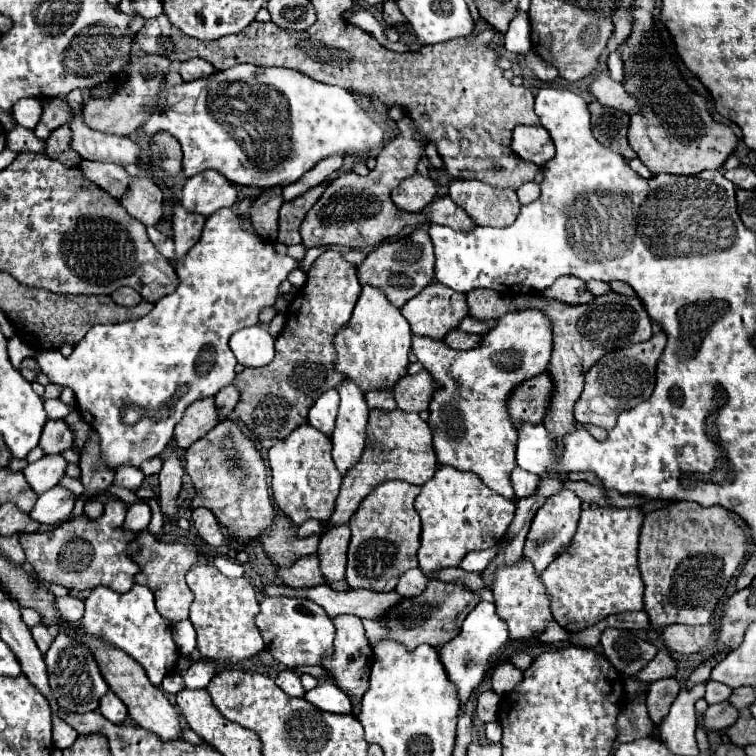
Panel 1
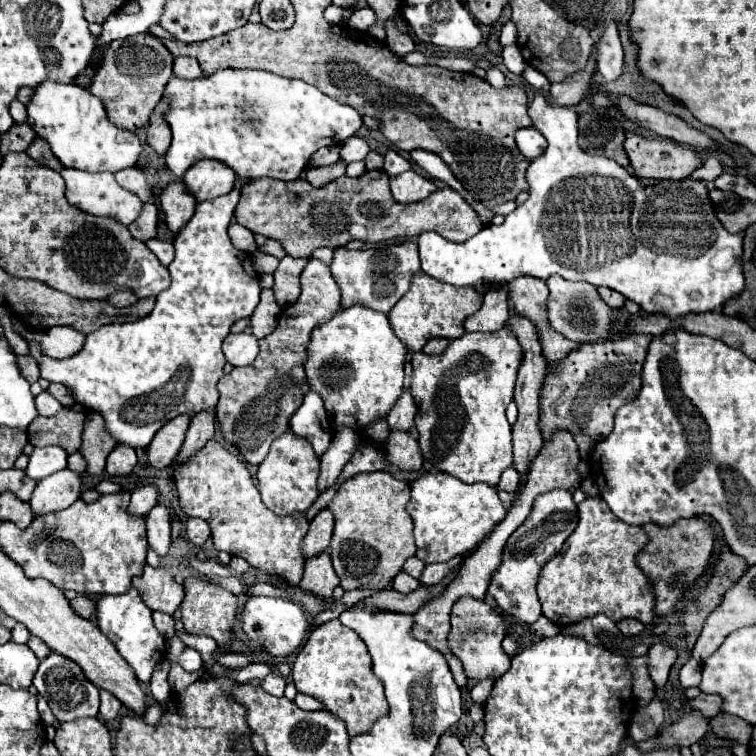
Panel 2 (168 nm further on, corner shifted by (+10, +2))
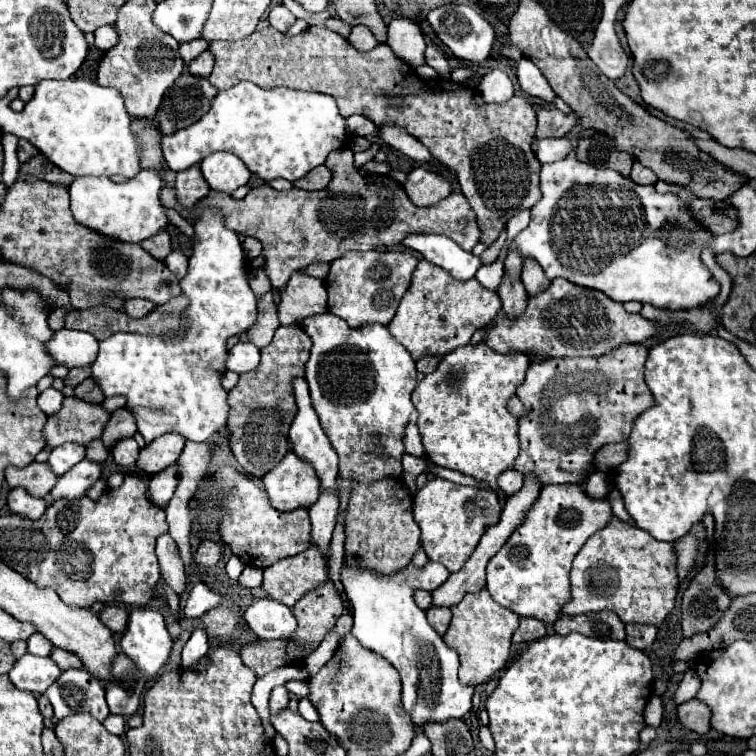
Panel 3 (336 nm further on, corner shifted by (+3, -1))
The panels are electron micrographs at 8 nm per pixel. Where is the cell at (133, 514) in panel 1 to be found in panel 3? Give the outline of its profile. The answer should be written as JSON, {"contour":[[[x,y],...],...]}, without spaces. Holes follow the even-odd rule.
{"contour":[[[176,464],[170,466],[170,468],[166,468],[164,472],[158,472],[158,474],[152,476],[148,494],[150,494],[150,502],[154,506],[164,508],[168,504],[168,500],[172,498],[174,490],[176,490],[176,476],[178,476]]]}

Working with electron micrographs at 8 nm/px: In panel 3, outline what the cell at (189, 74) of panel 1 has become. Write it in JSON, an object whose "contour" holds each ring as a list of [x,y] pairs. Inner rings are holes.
{"contour":[[[206,50],[206,52],[202,52],[198,58],[194,58],[194,60],[188,64],[188,72],[194,74],[194,76],[208,78],[210,72],[212,72],[212,66],[214,66],[214,56]]]}

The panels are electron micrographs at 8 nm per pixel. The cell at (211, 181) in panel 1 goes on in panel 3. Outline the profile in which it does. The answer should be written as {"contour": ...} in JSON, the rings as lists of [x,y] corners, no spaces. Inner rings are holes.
{"contour":[[[214,152],[212,156],[206,156],[200,162],[200,170],[214,192],[232,194],[250,180],[250,172],[244,162],[230,152]]]}

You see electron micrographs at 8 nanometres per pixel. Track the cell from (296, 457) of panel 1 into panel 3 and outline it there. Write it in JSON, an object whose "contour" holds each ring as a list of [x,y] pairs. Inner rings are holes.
{"contour":[[[292,450],[286,452],[276,468],[262,478],[262,482],[270,504],[280,512],[310,508],[320,494],[320,480],[316,478],[316,472],[302,458],[296,458]]]}

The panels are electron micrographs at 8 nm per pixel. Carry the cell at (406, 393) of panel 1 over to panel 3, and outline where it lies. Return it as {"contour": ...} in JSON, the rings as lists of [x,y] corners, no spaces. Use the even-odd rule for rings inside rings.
{"contour":[[[408,422],[406,430],[404,430],[404,448],[408,454],[412,456],[422,456],[424,454],[424,446],[422,446],[422,440],[420,440],[420,432],[418,432],[418,426],[416,422]]]}

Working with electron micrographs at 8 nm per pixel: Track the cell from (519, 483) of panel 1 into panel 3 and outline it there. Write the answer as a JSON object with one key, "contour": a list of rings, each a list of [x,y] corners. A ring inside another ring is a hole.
{"contour":[[[506,470],[504,474],[500,474],[500,478],[498,478],[498,486],[500,486],[500,490],[504,492],[504,494],[514,494],[514,492],[518,492],[520,488],[522,488],[522,482],[524,482],[524,476],[520,474],[520,472],[516,472],[516,470]]]}

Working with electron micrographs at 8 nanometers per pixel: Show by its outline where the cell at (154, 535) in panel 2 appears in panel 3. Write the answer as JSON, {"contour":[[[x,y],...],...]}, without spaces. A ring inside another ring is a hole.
{"contour":[[[162,534],[156,540],[156,556],[158,556],[158,562],[160,562],[162,580],[168,582],[176,594],[182,594],[184,582],[186,582],[184,564],[180,560],[176,542],[172,542],[172,538],[168,534]]]}

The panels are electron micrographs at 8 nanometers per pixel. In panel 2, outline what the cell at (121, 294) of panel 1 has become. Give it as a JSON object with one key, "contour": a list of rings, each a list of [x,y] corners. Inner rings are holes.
{"contour":[[[117,291],[117,293],[109,295],[107,301],[109,301],[111,305],[115,305],[115,307],[129,307],[129,305],[137,303],[139,297],[137,297],[133,291]]]}

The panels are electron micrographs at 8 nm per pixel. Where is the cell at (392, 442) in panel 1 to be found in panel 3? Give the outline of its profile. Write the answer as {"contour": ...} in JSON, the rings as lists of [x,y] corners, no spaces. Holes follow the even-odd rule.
{"contour":[[[312,544],[302,554],[284,558],[268,566],[264,570],[262,590],[270,598],[292,608],[308,590],[324,584],[326,580],[328,580],[326,558],[320,552],[320,548]]]}

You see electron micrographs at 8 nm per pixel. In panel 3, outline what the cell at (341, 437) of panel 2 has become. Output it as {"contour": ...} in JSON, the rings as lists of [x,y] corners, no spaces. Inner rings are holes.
{"contour":[[[336,478],[336,486],[332,490],[322,490],[318,502],[308,510],[312,520],[312,542],[320,546],[324,556],[328,556],[328,546],[332,530],[336,526],[338,506],[340,506],[340,478]]]}

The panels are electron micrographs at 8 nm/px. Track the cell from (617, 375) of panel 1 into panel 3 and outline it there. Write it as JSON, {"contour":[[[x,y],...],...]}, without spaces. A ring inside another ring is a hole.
{"contour":[[[624,344],[600,358],[550,358],[532,362],[526,370],[524,384],[516,392],[528,414],[518,420],[520,456],[514,462],[514,470],[522,474],[534,472],[542,486],[580,482],[580,476],[594,460],[594,452],[604,444],[626,442],[634,418],[654,404],[652,392],[644,382],[646,358],[648,348],[644,344]]]}

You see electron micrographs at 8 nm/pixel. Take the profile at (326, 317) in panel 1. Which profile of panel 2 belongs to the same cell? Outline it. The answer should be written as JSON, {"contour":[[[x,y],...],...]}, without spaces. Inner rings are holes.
{"contour":[[[309,259],[305,271],[301,273],[301,297],[295,305],[287,305],[279,317],[279,325],[277,329],[267,335],[265,339],[259,341],[259,355],[255,359],[253,365],[247,367],[235,367],[229,375],[225,375],[219,383],[219,403],[217,403],[217,421],[219,421],[219,429],[225,437],[225,441],[229,441],[249,465],[259,465],[261,459],[265,459],[269,445],[273,443],[275,437],[279,437],[281,433],[289,431],[289,417],[295,413],[295,409],[301,405],[303,395],[309,391],[307,379],[305,379],[305,369],[303,363],[307,359],[307,341],[311,331],[325,323],[327,319],[331,319],[339,309],[339,287],[331,277],[331,271],[325,263],[317,261],[317,259]]]}

